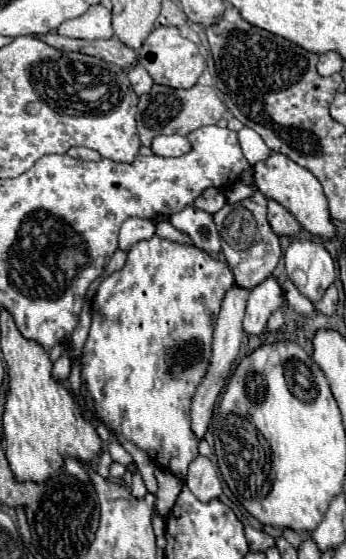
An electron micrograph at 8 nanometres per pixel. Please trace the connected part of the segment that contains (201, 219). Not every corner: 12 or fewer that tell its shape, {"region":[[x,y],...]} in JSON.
{"region":[[195,207],[169,217],[207,253],[221,251],[213,215]]}

